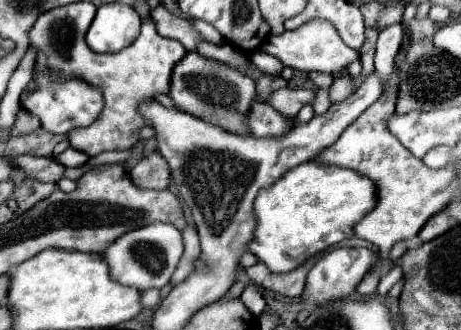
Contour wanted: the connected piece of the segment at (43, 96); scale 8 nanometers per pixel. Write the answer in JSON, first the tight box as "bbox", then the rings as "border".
{"bbox":[22,73,104,133],"border":[[[44,73],[38,77],[36,91],[24,91],[22,93],[22,107],[32,111],[42,121],[42,127],[50,133],[68,133],[74,127],[88,127],[96,121],[104,107],[102,93],[96,87],[90,87],[88,83],[82,83],[78,79],[64,79],[50,83],[50,75]]]}

